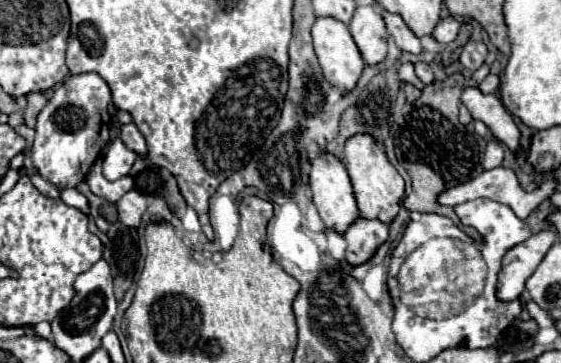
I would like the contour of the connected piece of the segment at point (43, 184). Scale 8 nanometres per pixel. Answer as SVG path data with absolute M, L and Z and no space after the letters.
M39 174L31 176L31 182L33 182L33 186L35 186L41 194L45 194L45 196L49 196L49 198L59 198L59 194L61 194L61 190L59 190L55 184L47 182L47 180L41 178Z

